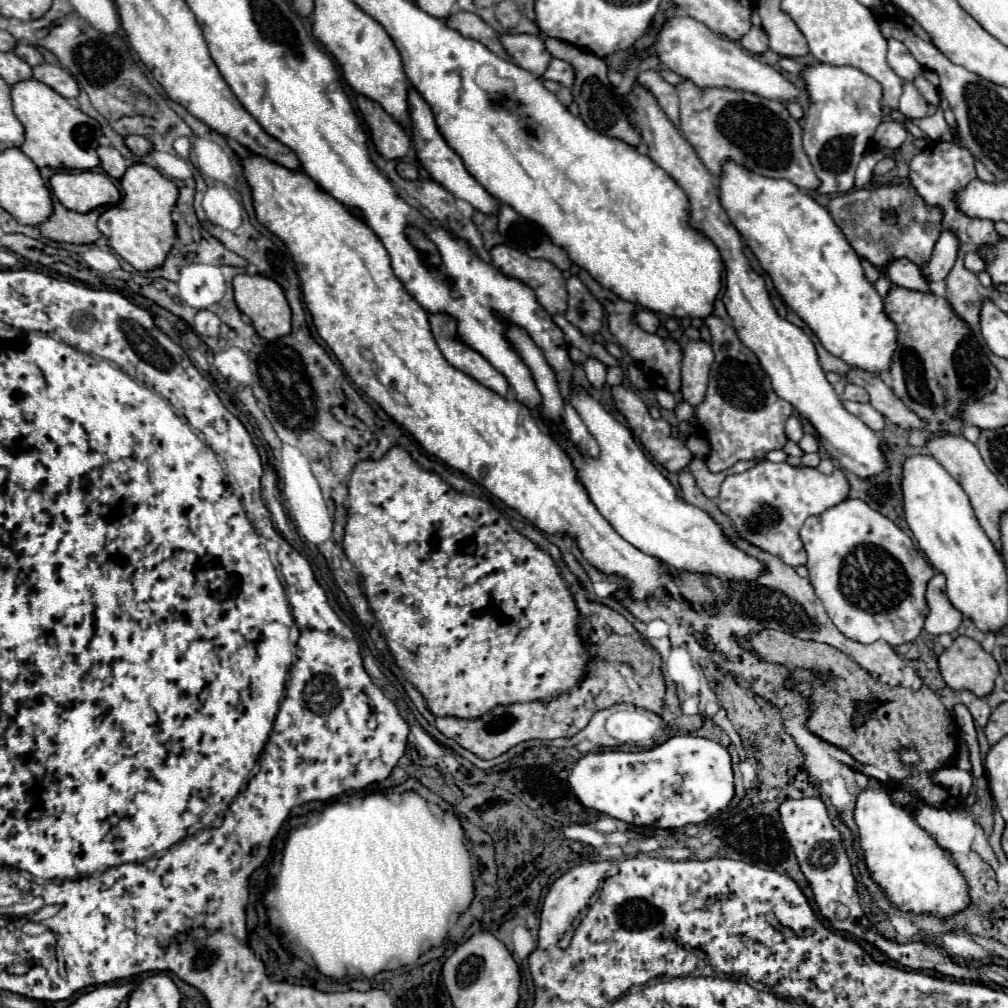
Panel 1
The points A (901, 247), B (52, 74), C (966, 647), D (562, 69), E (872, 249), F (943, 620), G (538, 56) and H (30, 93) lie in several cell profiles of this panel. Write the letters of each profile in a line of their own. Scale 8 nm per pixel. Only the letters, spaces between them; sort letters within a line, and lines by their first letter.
A E
B
C
D
F
G
H

